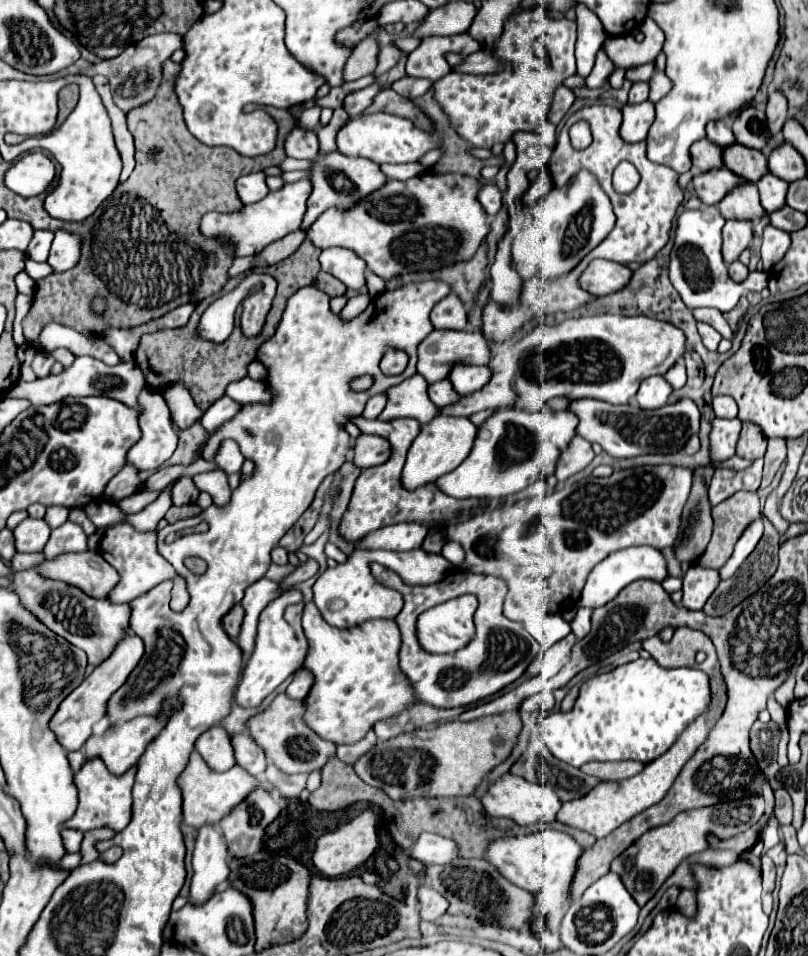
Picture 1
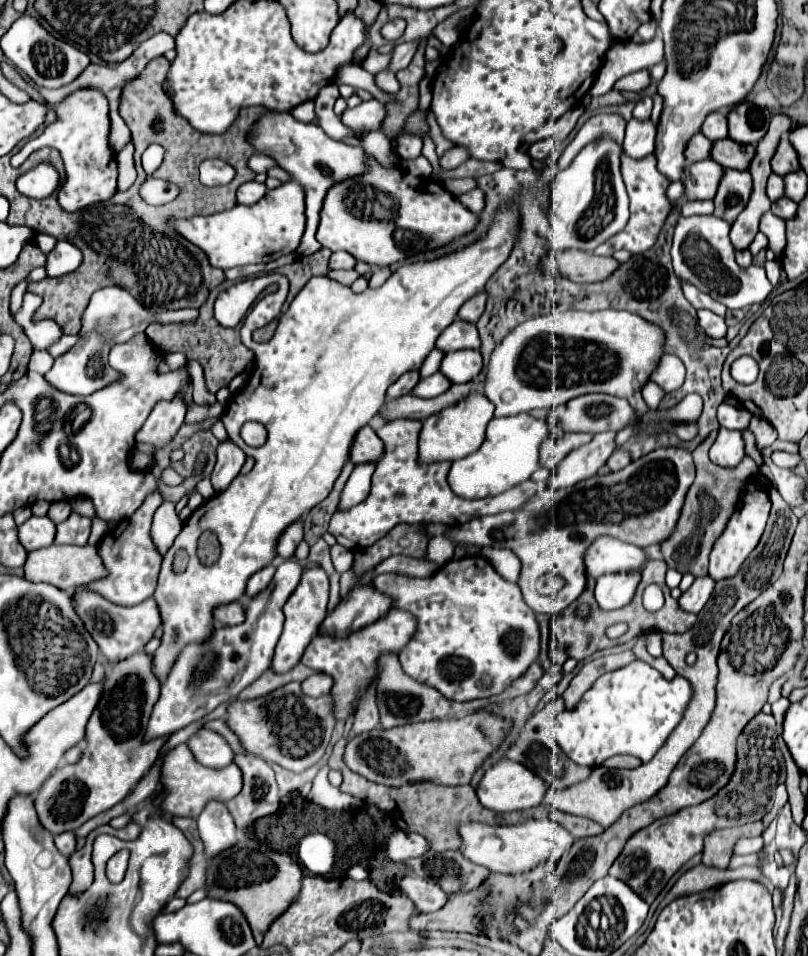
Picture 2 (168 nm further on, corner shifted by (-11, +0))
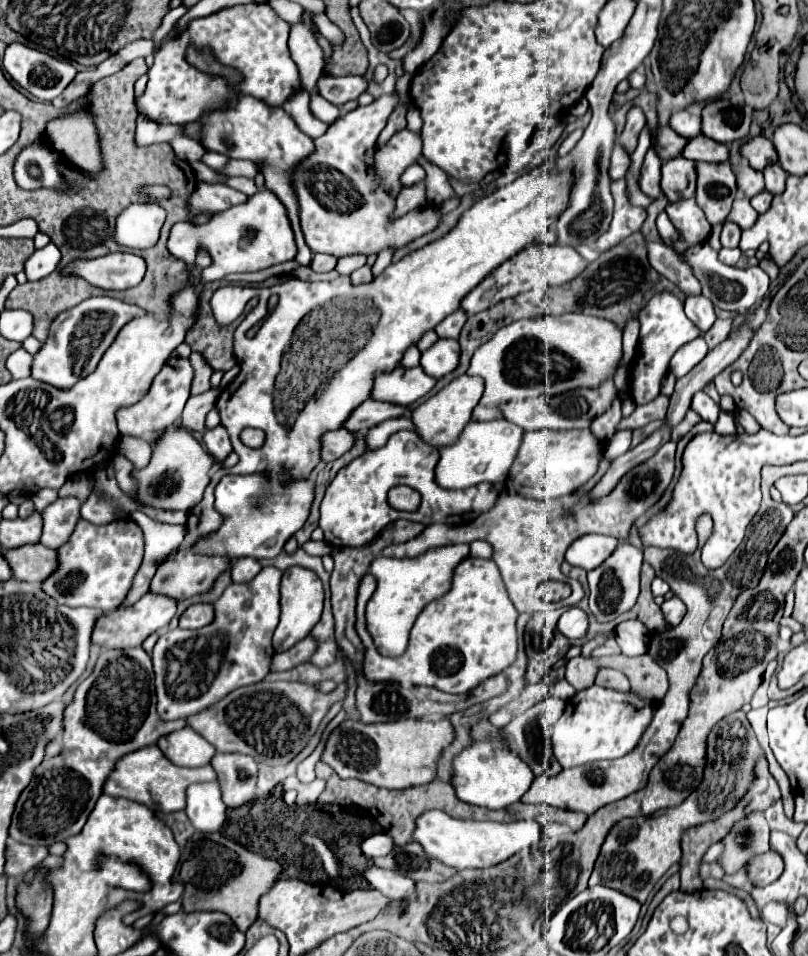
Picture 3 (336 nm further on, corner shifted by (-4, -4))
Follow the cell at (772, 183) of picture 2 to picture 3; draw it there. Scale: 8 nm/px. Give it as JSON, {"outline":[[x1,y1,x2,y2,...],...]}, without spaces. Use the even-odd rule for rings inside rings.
{"outline":[[740,165,740,169,736,171,736,187,746,195,756,195,758,191,764,191,764,179,762,179,762,171,754,171,748,165]]}

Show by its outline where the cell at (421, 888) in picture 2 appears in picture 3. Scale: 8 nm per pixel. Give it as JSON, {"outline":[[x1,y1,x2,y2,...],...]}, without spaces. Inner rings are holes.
{"outline":[[376,865,368,867,364,873,364,879,378,891,382,891,388,899,408,899,412,889,414,889,414,881,398,875,390,869,380,869]]}

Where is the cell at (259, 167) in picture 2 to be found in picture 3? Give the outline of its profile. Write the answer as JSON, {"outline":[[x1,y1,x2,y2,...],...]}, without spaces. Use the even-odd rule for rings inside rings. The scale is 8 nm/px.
{"outline":[[204,153,202,155,202,159,200,159,202,163,206,163,208,167,212,167,212,169,220,169,220,165,226,165,226,161,228,161,228,157,224,157,224,155,220,155,220,153]]}

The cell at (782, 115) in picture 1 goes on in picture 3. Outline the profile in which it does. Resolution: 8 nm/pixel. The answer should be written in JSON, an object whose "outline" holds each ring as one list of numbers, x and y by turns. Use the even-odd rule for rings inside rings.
{"outline":[[726,223,722,229,722,247,738,247,740,243,740,227,734,227,732,223]]}

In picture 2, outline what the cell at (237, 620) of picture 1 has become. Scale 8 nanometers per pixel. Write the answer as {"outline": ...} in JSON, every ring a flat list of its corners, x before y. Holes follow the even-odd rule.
{"outline":[[241,601,221,605,221,607,217,607,215,613,213,613,213,627,215,627,215,629,241,625,243,621,245,621,245,607,243,607]]}

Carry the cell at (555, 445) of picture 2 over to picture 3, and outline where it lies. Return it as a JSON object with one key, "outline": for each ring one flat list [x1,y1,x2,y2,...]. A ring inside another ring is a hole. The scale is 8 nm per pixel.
{"outline":[[540,429,540,431,530,431,530,433,524,433,518,455,516,455,516,459,510,467,510,475,506,479,506,485,510,481,510,487,516,489,520,495,542,499,542,501,564,497,564,495,580,489,596,473,602,457,604,457,604,443,590,429,572,429,572,431]]}

